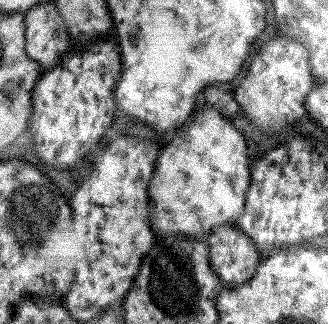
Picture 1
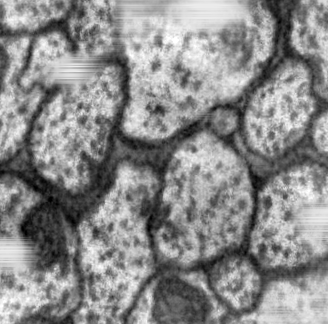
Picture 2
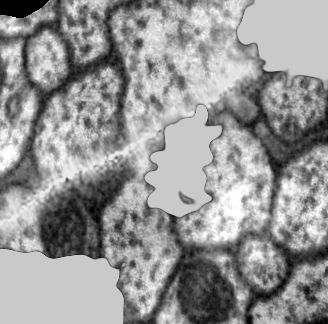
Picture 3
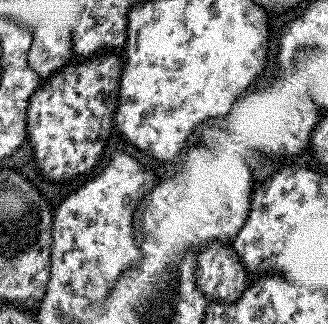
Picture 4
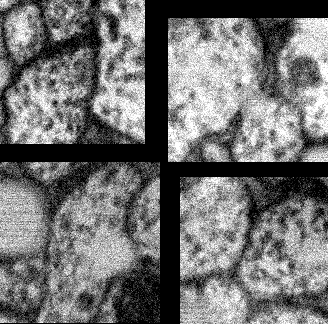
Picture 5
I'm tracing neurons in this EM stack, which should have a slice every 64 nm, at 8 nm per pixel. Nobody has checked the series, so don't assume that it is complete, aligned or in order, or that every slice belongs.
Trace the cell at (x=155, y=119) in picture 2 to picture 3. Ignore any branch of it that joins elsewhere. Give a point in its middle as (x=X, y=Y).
(x=179, y=51)

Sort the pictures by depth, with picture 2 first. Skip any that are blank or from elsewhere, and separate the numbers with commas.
2, 3, 1, 5, 4

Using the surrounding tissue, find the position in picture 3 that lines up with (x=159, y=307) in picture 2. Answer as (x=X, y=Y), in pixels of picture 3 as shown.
(x=186, y=303)

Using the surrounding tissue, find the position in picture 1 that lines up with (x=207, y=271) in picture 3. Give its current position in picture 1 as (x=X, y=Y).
(x=177, y=269)

